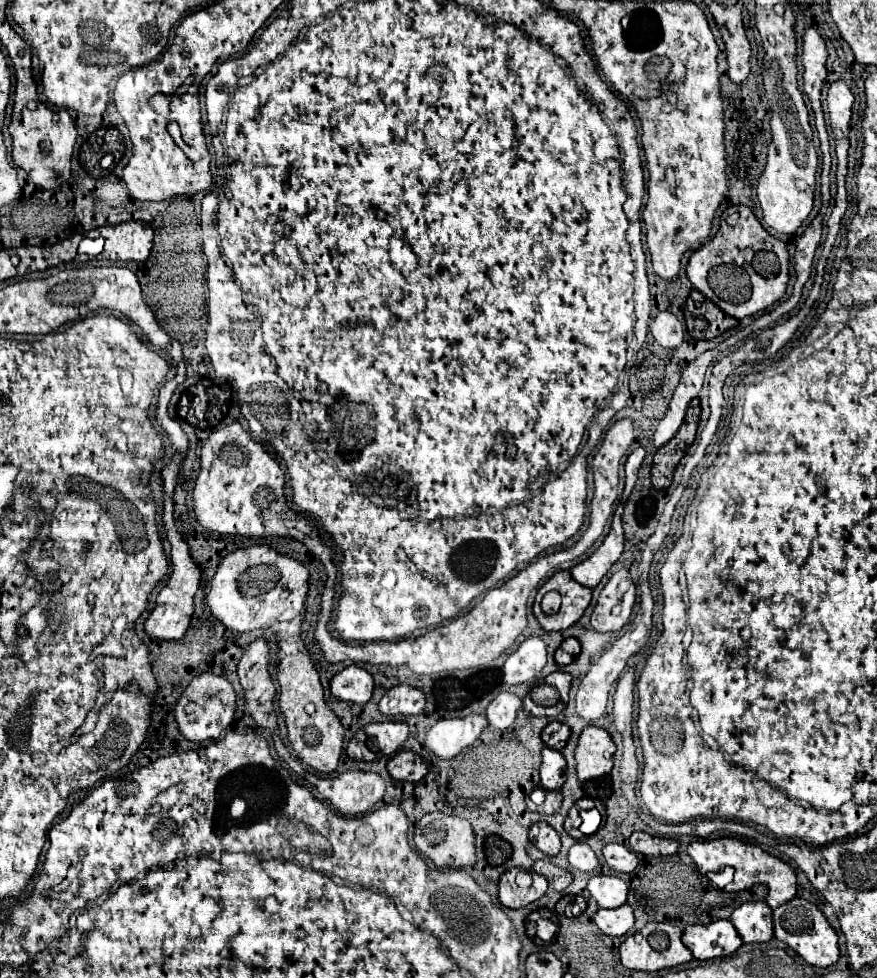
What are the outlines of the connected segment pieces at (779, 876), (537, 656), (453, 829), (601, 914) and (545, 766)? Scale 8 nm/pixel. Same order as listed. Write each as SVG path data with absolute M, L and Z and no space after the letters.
M724 837L724 839L714 839L714 841L694 841L686 847L686 853L694 859L694 863L698 865L700 873L718 873L724 867L734 867L734 881L728 885L728 891L742 891L742 889L750 889L756 883L764 883L770 889L770 899L772 899L772 909L780 907L782 903L790 901L796 897L796 873L794 869L784 863L778 857L768 855L766 851L762 851L758 845L750 845L750 843L742 843L740 839L732 839L732 837Z
M528 637L516 651L512 651L502 667L504 683L516 685L534 679L546 665L546 643L540 637Z
M428 813L420 819L414 831L414 845L438 869L464 869L476 863L474 859L474 831L466 819L450 817L444 813Z
M622 905L618 909L598 909L594 923L604 935L620 937L626 935L634 925L634 915L630 905Z
M542 749L542 765L540 765L540 785L544 789L558 789L564 783L562 771L566 769L566 761L560 751Z

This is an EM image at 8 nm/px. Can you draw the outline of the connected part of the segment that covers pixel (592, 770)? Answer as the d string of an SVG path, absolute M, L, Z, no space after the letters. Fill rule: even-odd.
M586 727L574 749L578 779L588 781L610 773L614 751L616 751L616 745L612 743L612 737L606 729Z

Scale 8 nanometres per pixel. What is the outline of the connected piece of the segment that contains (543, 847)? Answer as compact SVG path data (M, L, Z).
M544 821L534 823L530 827L530 835L528 837L542 853L558 855L558 851L560 851L560 837L548 823L544 823Z

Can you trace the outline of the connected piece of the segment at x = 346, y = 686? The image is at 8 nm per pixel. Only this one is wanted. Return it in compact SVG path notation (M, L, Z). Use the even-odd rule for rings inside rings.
M358 665L346 667L330 681L330 697L344 703L356 705L368 703L368 699L372 697L372 689L374 689L372 675Z

